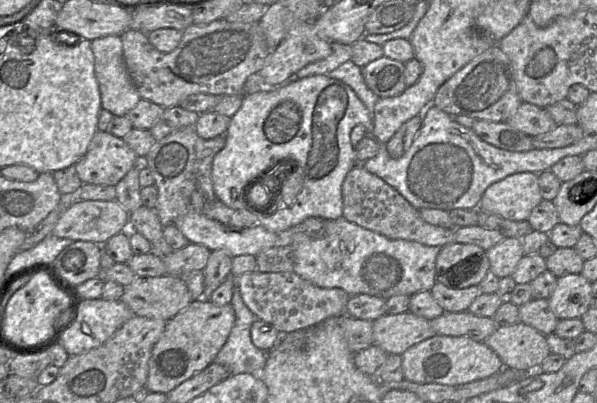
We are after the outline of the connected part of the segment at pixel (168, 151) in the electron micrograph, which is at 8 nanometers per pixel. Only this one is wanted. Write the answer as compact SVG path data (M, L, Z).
M194 126L183 127L175 130L168 136L156 141L148 154L141 160L141 165L148 167L154 177L154 185L158 190L158 198L155 210L158 214L159 220L163 226L175 224L175 221L187 214L191 209L190 198L194 191L200 191L204 196L204 206L202 213L225 226L235 228L252 228L260 225L257 212L253 209L232 209L223 204L215 195L212 183L212 163L218 152L220 152L226 145L226 136L219 135L215 138L205 140L198 136Z

